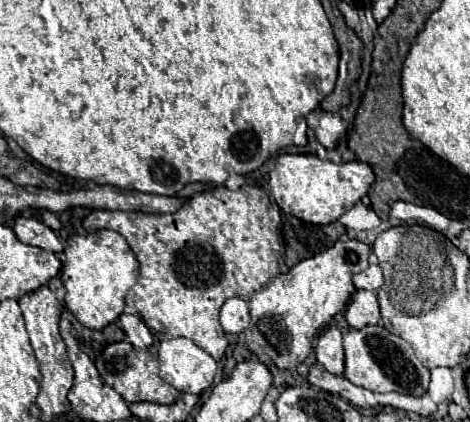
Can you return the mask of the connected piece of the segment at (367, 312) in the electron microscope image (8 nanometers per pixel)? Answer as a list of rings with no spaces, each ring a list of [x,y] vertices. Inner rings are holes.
[[[357,290],[347,306],[345,320],[355,330],[361,330],[363,326],[369,326],[369,324],[379,324],[381,316],[379,316],[377,294],[367,290]]]

